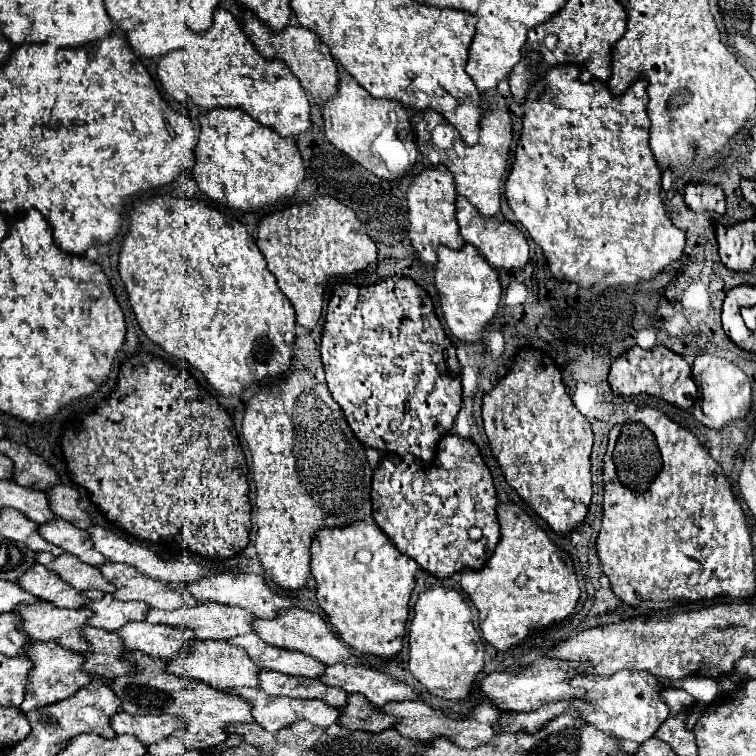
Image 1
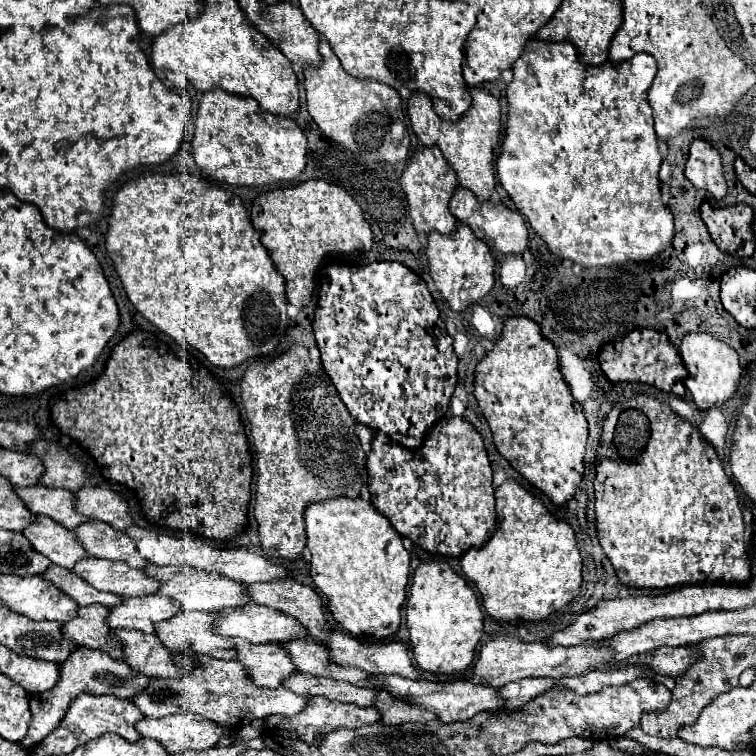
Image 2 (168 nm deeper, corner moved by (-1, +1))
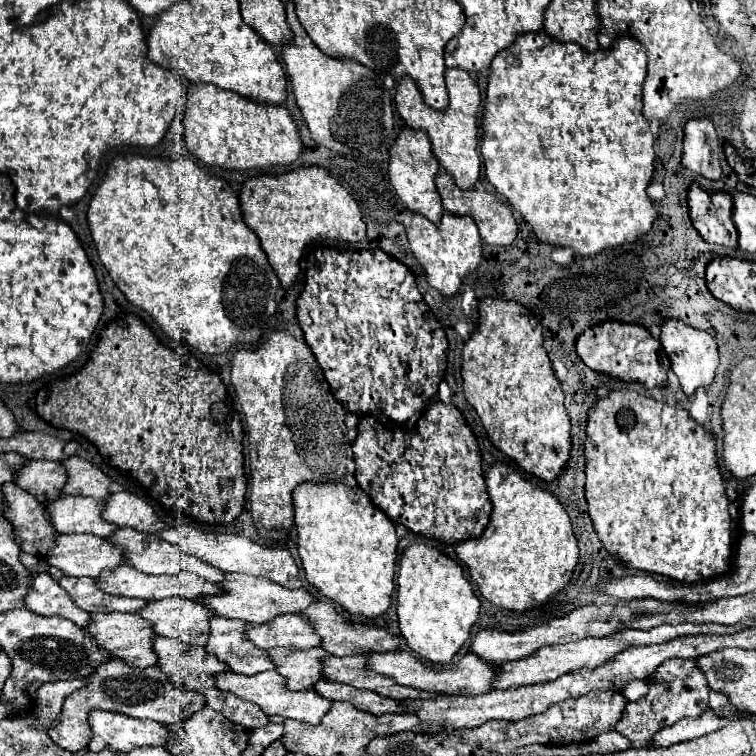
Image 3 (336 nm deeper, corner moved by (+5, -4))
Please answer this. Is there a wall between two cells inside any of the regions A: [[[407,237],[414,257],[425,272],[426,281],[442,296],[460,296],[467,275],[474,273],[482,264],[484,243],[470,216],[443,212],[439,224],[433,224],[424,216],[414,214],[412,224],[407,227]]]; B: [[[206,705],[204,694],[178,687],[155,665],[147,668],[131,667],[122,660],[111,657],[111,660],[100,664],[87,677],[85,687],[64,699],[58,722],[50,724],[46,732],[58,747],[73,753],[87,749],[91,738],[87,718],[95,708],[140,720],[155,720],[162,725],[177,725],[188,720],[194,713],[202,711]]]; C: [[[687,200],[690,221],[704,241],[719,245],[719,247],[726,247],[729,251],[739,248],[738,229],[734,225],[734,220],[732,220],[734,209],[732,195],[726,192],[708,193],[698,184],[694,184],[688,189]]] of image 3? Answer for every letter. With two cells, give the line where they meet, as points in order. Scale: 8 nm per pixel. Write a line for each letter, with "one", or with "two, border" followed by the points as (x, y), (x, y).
A: one
B: one
C: one

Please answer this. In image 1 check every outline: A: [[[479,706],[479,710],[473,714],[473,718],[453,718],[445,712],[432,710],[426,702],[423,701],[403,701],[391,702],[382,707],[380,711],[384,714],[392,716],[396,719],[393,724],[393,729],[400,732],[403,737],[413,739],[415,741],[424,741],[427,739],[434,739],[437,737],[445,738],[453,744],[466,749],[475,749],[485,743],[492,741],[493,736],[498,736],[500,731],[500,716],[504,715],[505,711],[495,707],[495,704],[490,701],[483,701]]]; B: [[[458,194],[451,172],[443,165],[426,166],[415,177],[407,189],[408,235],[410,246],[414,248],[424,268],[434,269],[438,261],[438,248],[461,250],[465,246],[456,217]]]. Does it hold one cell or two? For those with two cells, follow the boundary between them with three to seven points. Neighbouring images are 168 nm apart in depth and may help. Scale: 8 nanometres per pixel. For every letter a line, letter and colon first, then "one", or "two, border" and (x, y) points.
A: one
B: one

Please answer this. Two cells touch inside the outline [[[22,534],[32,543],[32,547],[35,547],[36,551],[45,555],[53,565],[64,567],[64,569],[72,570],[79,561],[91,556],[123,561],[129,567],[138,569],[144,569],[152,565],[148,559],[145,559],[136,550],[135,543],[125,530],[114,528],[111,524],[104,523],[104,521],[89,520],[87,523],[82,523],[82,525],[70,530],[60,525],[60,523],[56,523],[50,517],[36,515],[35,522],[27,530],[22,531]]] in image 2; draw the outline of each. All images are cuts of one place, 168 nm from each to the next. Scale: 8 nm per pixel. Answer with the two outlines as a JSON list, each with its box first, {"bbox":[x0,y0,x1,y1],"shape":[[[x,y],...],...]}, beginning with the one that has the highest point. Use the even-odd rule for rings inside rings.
[{"bbox":[22,515,91,570],"shape":[[[36,515],[35,522],[22,531],[36,551],[45,555],[53,565],[72,570],[79,561],[91,557],[83,543],[70,530],[45,515]]]},{"bbox":[73,520,152,569],"shape":[[[89,520],[73,530],[92,557],[123,561],[138,569],[152,565],[136,550],[135,543],[125,530],[98,520]]]}]

